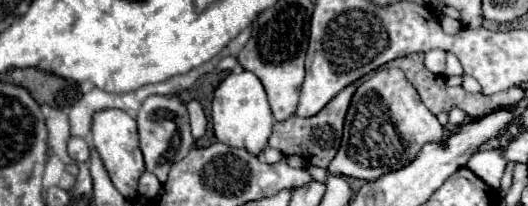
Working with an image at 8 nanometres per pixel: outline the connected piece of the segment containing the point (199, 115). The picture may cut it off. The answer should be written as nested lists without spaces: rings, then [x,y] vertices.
[[[194,101],[194,121],[190,121],[190,127],[192,127],[194,139],[200,139],[206,133],[206,115],[198,101]]]

